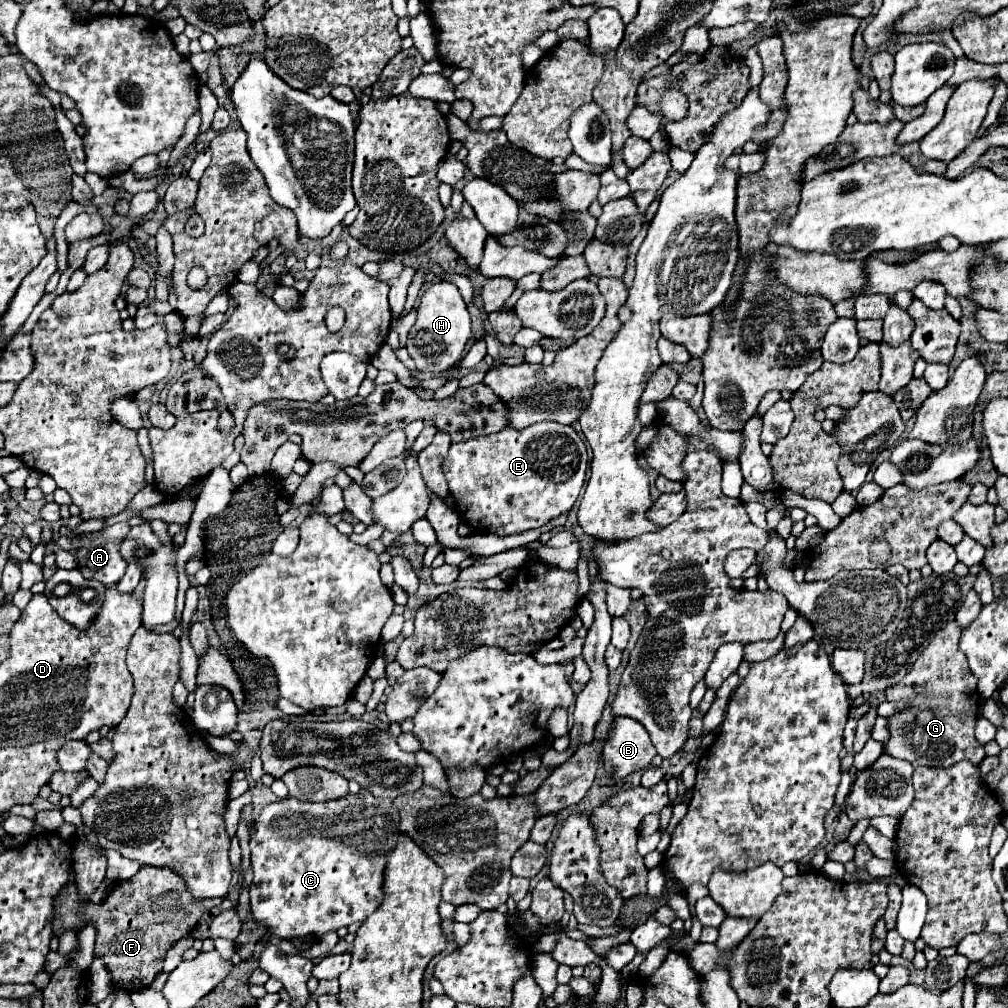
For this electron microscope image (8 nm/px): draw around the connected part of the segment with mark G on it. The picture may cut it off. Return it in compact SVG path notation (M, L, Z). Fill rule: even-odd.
M956 621L946 623L942 631L934 635L934 639L928 643L928 647L920 653L918 661L910 669L910 673L894 687L884 689L884 699L890 703L900 703L904 699L910 699L910 707L902 707L898 713L886 717L890 739L884 743L884 753L906 759L914 767L928 765L928 767L950 767L956 761L968 759L974 765L978 765L986 755L984 747L974 737L974 723L978 719L978 695L976 695L976 677L972 675L966 655L958 649L962 627Z

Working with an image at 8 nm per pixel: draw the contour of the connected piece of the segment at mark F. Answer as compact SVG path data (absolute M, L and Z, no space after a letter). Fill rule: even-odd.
M140 867L140 871L126 881L116 881L104 903L88 903L80 907L75 884L62 887L54 901L54 935L62 935L64 929L78 929L82 923L96 925L96 949L94 955L104 959L114 987L124 991L138 991L148 987L162 971L166 951L184 935L190 935L202 913L220 905L222 899L194 899L188 895L184 881L166 867Z

